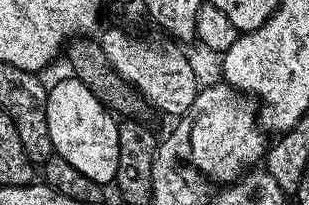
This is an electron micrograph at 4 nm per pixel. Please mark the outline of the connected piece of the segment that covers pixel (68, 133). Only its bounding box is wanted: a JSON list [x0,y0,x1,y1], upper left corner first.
[47,76,119,184]

